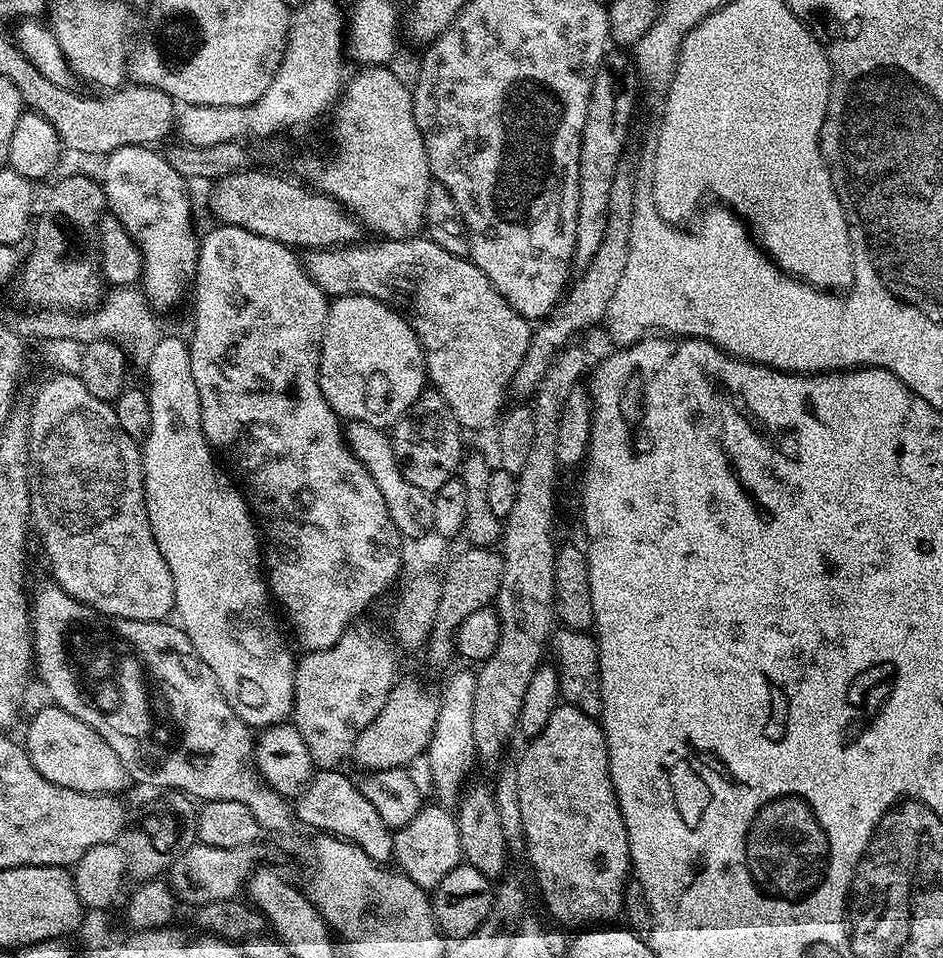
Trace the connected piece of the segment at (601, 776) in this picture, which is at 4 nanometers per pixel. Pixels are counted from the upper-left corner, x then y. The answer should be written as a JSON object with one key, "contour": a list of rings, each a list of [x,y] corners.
{"contour":[[[561,703],[550,714],[546,730],[527,741],[528,749],[516,764],[518,806],[522,806],[522,830],[527,863],[532,863],[548,912],[560,924],[600,926],[621,915],[624,885],[630,876],[628,835],[610,778],[604,729],[593,717],[572,704]]]}

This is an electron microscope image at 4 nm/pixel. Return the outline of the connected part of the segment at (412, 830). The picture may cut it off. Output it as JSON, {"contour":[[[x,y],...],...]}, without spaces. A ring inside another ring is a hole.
{"contour":[[[439,803],[421,807],[420,812],[405,828],[395,829],[392,837],[392,854],[394,864],[405,876],[419,888],[435,890],[442,878],[450,874],[462,862],[464,851],[460,845],[460,835],[455,815]],[[440,807],[440,808],[439,808]],[[397,864],[397,865],[396,865]]]}

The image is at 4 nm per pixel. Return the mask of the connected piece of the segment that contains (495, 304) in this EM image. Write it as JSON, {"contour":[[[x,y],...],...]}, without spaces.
{"contour":[[[417,234],[404,240],[372,238],[369,244],[364,243],[305,251],[302,256],[304,269],[329,298],[369,296],[383,304],[391,304],[403,313],[424,348],[427,379],[431,387],[442,394],[461,429],[491,429],[505,411],[504,399],[510,396],[512,379],[518,366],[522,366],[526,346],[530,346],[533,325],[528,324],[527,318],[515,308],[512,300],[498,294],[490,278],[486,278],[486,274],[482,274],[482,270],[478,270],[478,266],[474,266],[471,260],[450,254],[450,250],[442,250],[442,246],[428,239],[427,235]]]}

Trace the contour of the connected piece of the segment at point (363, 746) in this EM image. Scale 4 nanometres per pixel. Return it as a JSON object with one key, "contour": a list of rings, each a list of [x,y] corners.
{"contour":[[[401,675],[386,698],[386,706],[378,710],[378,718],[358,734],[358,742],[352,747],[351,759],[356,760],[365,773],[391,768],[403,768],[416,756],[425,755],[438,722],[441,697],[432,693],[416,676]]]}

